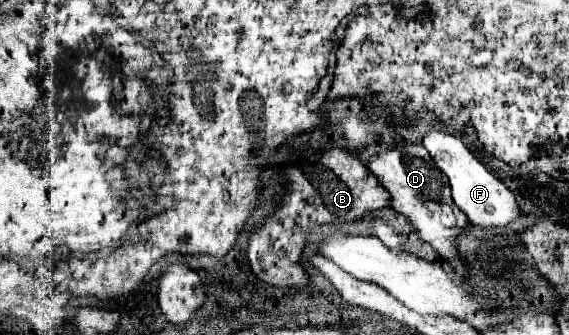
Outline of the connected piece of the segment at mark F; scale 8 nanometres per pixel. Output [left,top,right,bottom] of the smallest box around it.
[423,130,521,228]

